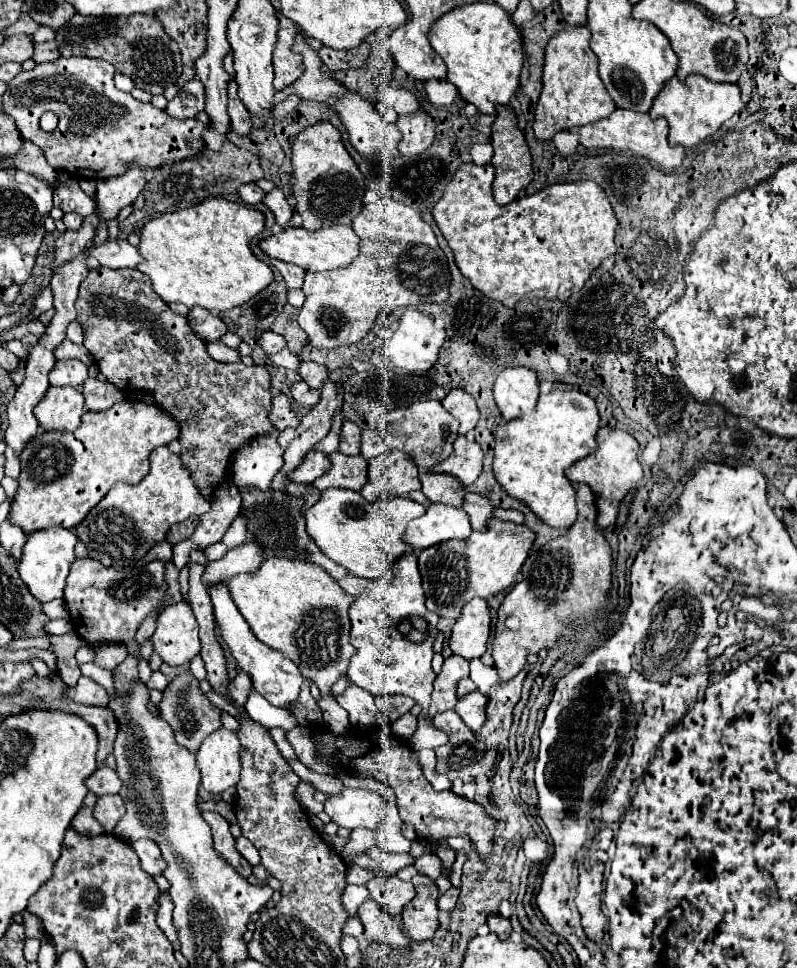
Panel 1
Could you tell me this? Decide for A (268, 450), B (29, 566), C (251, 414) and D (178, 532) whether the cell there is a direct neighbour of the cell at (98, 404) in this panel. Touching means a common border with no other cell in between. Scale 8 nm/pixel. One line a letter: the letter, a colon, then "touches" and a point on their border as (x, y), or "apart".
A: apart
B: apart
C: touches (116, 386)
D: apart

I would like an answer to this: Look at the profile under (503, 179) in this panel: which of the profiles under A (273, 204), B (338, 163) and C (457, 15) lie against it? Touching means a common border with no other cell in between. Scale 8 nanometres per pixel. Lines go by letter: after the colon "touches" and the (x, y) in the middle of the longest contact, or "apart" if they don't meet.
A: apart
B: apart
C: touches (499, 105)

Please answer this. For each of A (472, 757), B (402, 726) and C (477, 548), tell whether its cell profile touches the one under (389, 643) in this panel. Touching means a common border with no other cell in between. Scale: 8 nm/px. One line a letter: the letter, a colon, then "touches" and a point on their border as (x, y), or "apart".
A: touches (441, 730)
B: touches (416, 728)
C: touches (423, 588)

